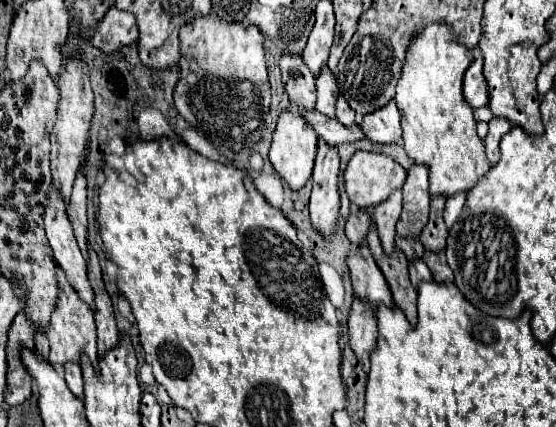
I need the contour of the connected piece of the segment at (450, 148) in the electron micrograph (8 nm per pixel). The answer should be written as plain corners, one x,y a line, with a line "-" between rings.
430,24
422,34
414,38
408,50
408,58
402,68
402,76
396,86
396,104
402,114
402,138
404,150
412,158
414,164
422,164
430,168
430,196
454,196
456,192
470,192
474,184
490,170
486,162
484,144
476,134
476,122
472,118
472,108
466,106
462,96
462,76
466,68
472,64
474,54
460,42
456,42
446,24

